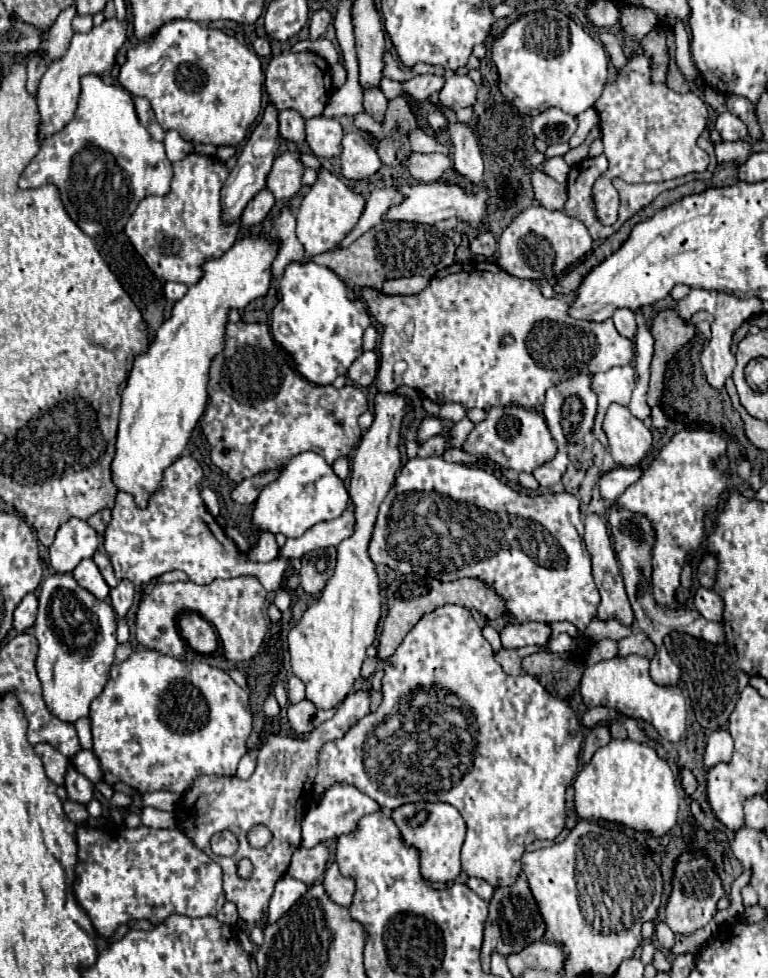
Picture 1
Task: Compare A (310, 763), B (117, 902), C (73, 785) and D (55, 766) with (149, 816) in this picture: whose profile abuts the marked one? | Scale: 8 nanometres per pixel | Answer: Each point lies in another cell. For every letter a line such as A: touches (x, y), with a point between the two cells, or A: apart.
A: touches (176, 819)
B: touches (158, 828)
C: apart
D: apart

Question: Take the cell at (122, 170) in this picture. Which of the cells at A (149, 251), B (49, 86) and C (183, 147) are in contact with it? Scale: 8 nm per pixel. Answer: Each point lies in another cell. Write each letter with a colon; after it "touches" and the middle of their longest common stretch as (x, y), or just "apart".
A: touches (152, 194)
B: touches (77, 103)
C: touches (166, 153)

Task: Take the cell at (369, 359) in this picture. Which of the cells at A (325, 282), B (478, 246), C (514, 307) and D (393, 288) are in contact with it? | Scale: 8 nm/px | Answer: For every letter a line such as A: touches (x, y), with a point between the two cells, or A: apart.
A: touches (353, 362)
B: apart
C: touches (378, 365)
D: apart

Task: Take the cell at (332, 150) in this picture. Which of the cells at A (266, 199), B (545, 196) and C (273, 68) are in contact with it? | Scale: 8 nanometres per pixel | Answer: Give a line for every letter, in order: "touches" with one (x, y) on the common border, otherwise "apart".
A: apart
B: apart
C: touches (314, 116)

